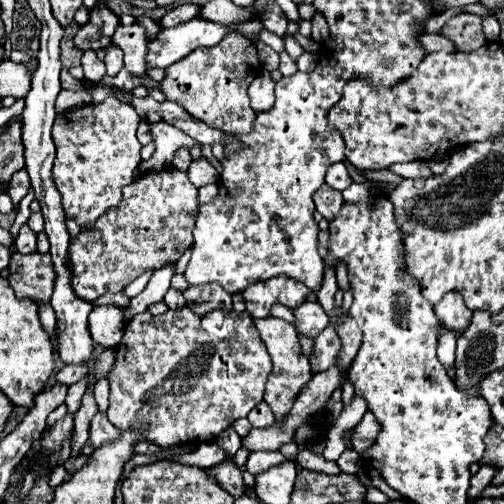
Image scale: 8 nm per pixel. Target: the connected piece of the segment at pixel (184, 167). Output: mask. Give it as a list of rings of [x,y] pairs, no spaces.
[[[180,148],[180,150],[176,152],[176,156],[174,156],[172,166],[174,166],[174,168],[178,168],[178,170],[182,170],[182,172],[188,172],[190,162],[192,162],[192,158],[190,158],[188,150],[186,150],[186,148]]]

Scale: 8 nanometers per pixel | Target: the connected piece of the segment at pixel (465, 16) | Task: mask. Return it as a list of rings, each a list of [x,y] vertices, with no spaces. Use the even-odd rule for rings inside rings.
[[[460,12],[454,18],[450,18],[442,26],[440,34],[448,38],[456,46],[456,50],[476,50],[486,42],[480,18],[470,12]]]

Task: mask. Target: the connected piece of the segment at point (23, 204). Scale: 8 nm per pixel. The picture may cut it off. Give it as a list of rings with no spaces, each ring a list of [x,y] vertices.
[[[30,187],[28,194],[20,202],[16,222],[14,222],[14,226],[10,228],[10,234],[12,234],[12,236],[16,236],[16,234],[18,234],[18,228],[20,228],[20,226],[22,226],[22,224],[28,220],[28,216],[30,216],[30,203],[32,200],[34,200],[34,191],[32,187]]]

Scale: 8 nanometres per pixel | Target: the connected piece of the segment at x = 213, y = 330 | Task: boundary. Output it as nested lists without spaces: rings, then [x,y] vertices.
[[[150,304],[148,312],[142,312],[130,320],[124,328],[122,342],[116,346],[116,358],[106,380],[110,384],[108,420],[120,430],[132,430],[146,436],[154,444],[202,444],[214,442],[220,432],[230,428],[234,420],[244,418],[254,406],[262,402],[264,384],[272,370],[270,354],[254,328],[248,312],[226,312],[228,320],[216,316],[208,326],[204,318],[194,316],[188,308],[178,312],[166,312],[166,304]]]

